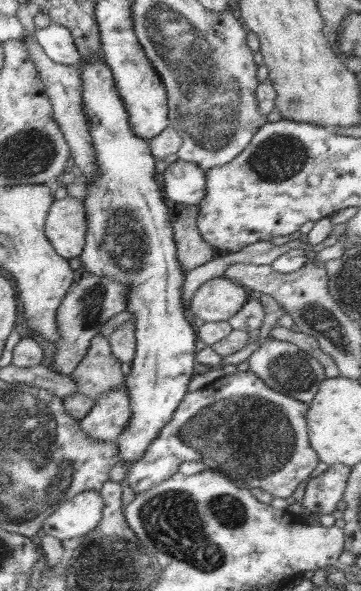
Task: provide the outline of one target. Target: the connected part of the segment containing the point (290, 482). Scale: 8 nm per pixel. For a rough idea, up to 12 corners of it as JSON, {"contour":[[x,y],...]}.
{"contour":[[252,371],[182,397],[133,493],[199,461],[287,500],[320,463],[308,404]]}

